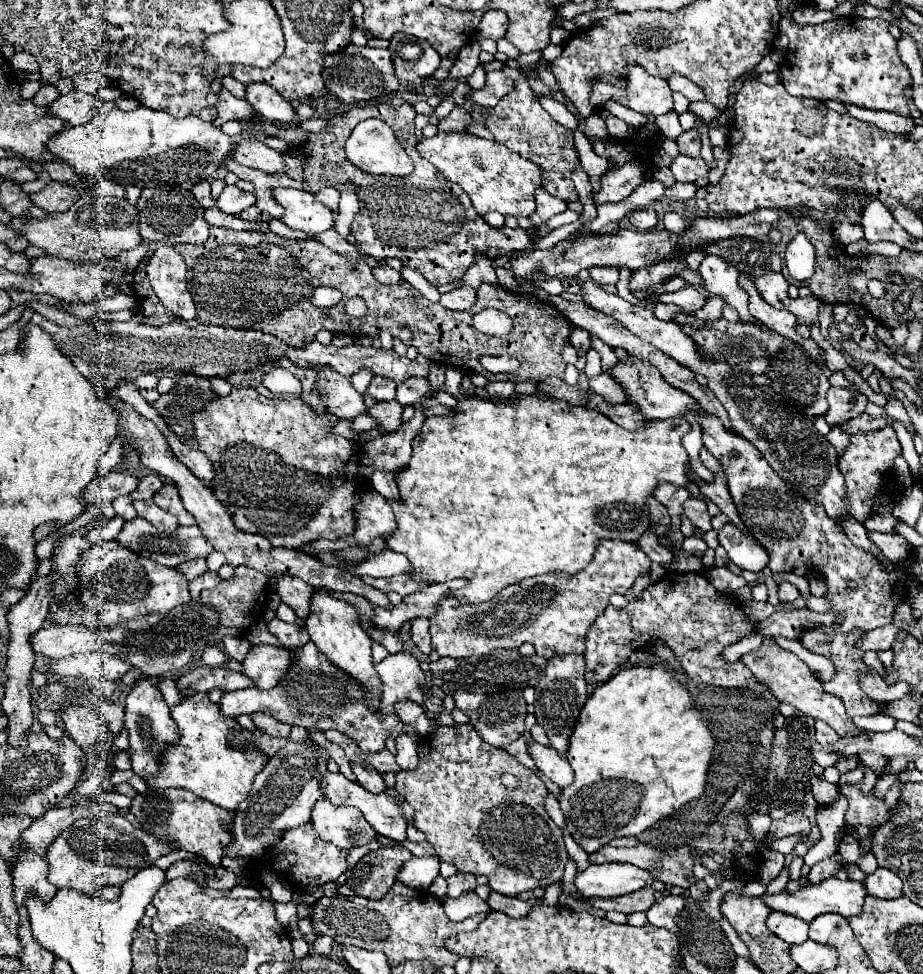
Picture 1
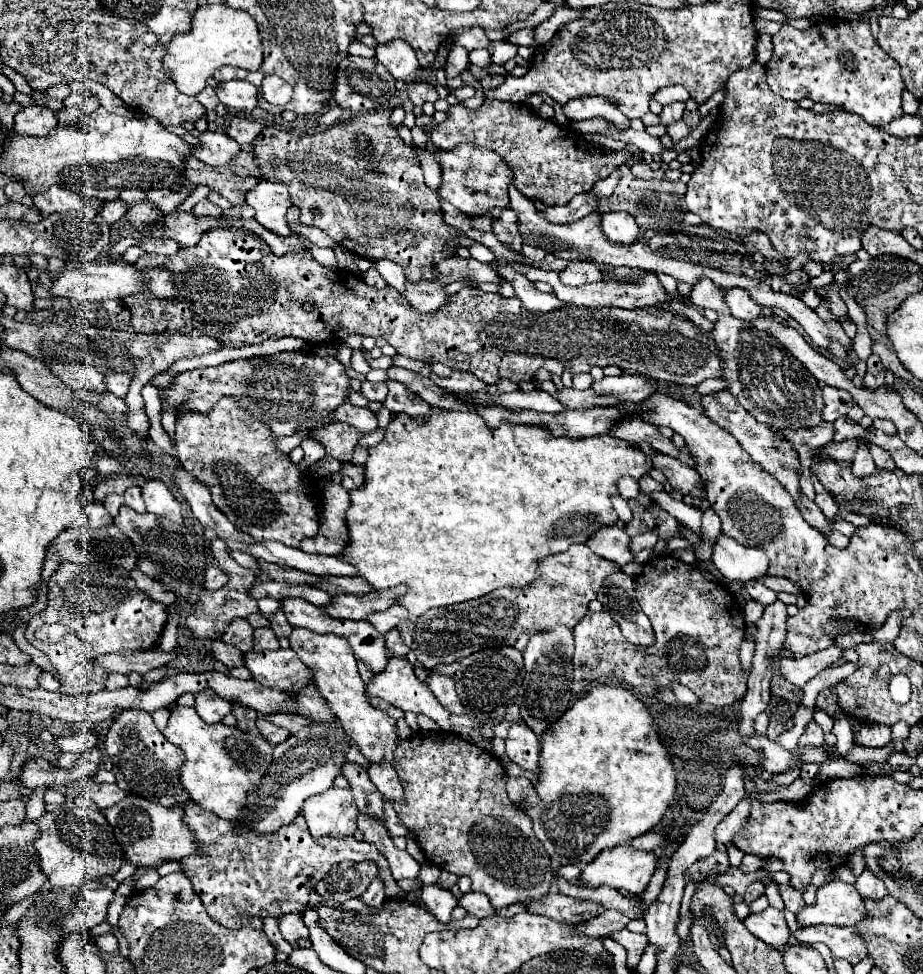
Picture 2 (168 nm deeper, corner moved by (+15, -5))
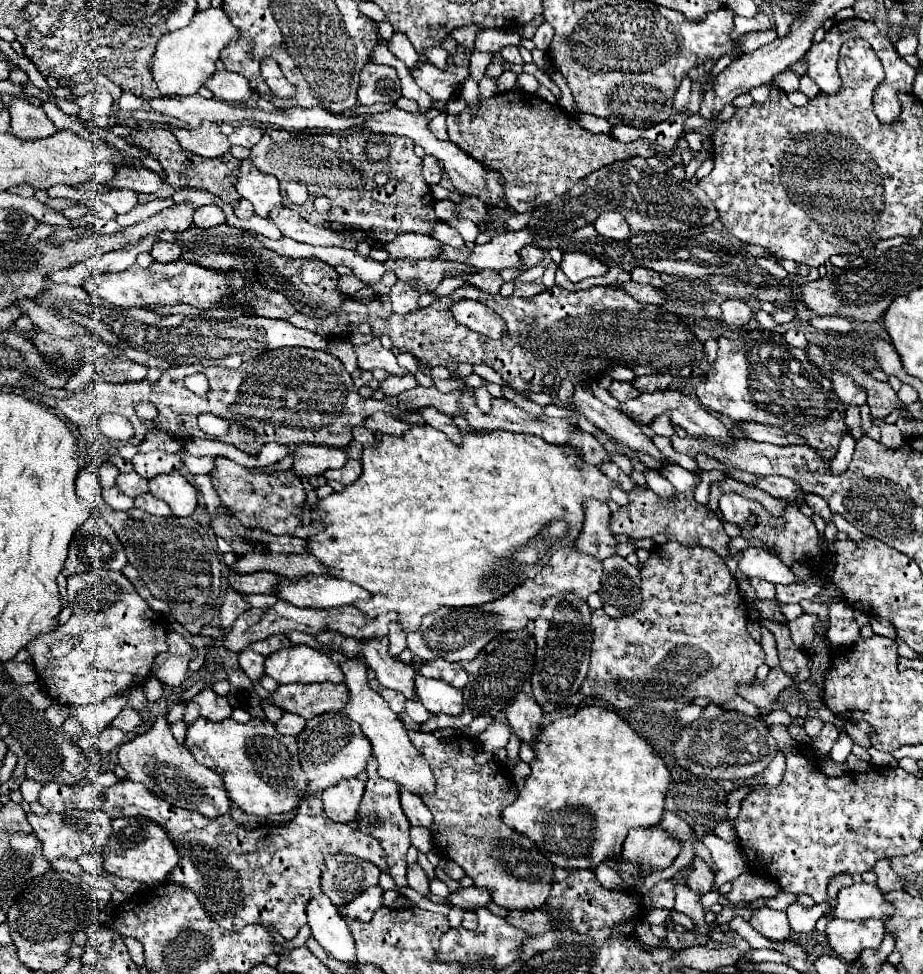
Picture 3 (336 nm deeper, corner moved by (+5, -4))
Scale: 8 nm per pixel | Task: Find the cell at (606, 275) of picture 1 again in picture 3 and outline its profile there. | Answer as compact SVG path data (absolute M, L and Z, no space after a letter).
M567 252L563 254L563 262L561 262L561 270L565 272L565 276L571 282L581 282L587 278L597 278L607 274L607 266L597 262L595 258L589 258L587 254L581 252Z

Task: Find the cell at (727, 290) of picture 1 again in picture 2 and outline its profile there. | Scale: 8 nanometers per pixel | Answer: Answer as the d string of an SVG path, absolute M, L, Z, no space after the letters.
M699 281L693 285L691 303L703 309L715 309L719 319L711 331L713 341L719 347L719 359L723 367L723 381L727 381L725 391L729 391L737 403L749 411L759 423L771 429L799 429L817 427L823 423L821 409L823 397L817 379L767 331L757 331L747 321L737 321L723 301L725 291L711 281Z

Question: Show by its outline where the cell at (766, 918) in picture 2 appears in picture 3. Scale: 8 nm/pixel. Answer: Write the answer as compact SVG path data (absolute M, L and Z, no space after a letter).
M759 908L753 912L749 924L763 934L765 938L773 942L785 942L791 938L791 926L787 920L787 914L781 910L771 910L771 908Z

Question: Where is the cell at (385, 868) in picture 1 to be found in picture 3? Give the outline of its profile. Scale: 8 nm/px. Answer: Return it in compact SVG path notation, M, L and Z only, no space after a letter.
M349 854L327 856L321 876L321 890L341 908L357 898L365 888L379 884L379 868Z

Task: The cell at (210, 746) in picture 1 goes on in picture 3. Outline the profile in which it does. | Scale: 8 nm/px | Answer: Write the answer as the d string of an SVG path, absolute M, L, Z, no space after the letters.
M199 718L187 726L185 746L199 764L215 770L223 778L229 800L245 814L267 818L289 812L303 798L307 778L299 764L297 740L279 734L271 722L253 718L247 724L239 724L233 718L223 722Z

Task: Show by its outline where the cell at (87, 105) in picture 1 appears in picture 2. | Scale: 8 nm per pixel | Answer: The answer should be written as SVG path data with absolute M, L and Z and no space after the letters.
M33 105L25 107L15 115L13 121L13 131L21 135L35 135L35 137L45 137L53 127L57 125L57 117L49 107Z

